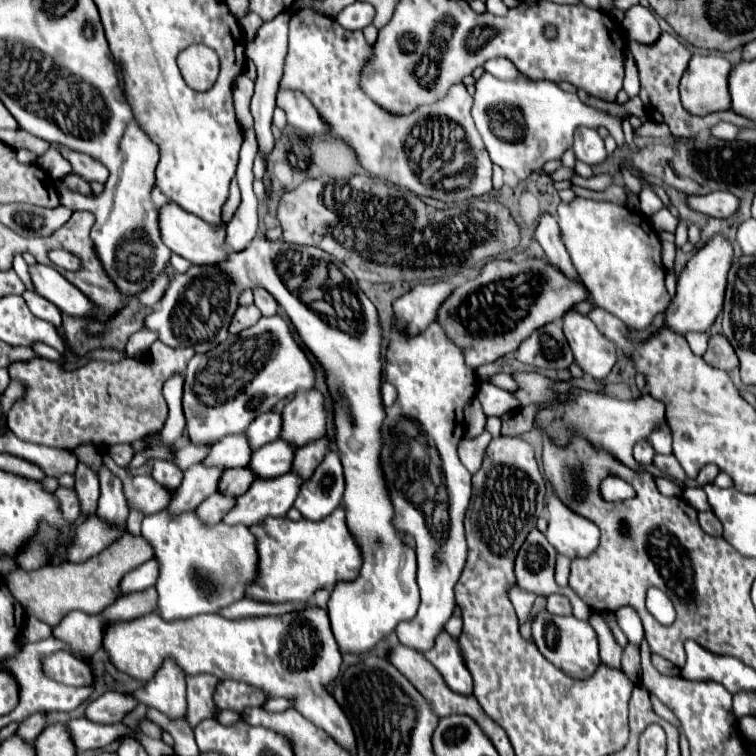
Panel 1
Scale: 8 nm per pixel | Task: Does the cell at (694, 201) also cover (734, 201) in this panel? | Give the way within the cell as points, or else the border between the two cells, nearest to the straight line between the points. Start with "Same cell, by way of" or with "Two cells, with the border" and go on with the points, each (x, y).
Same cell, by way of (714, 199)

